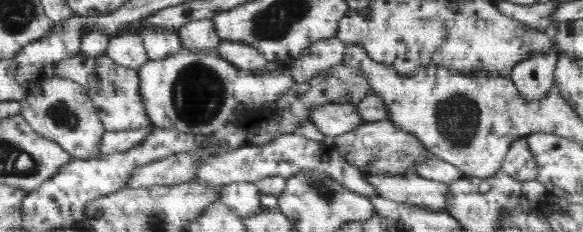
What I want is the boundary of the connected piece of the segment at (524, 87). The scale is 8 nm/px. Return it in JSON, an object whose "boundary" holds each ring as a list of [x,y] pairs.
{"boundary":[[[557,47],[547,52],[533,52],[527,60],[519,60],[511,68],[509,78],[522,98],[542,101],[556,90],[554,68],[560,54]]]}

